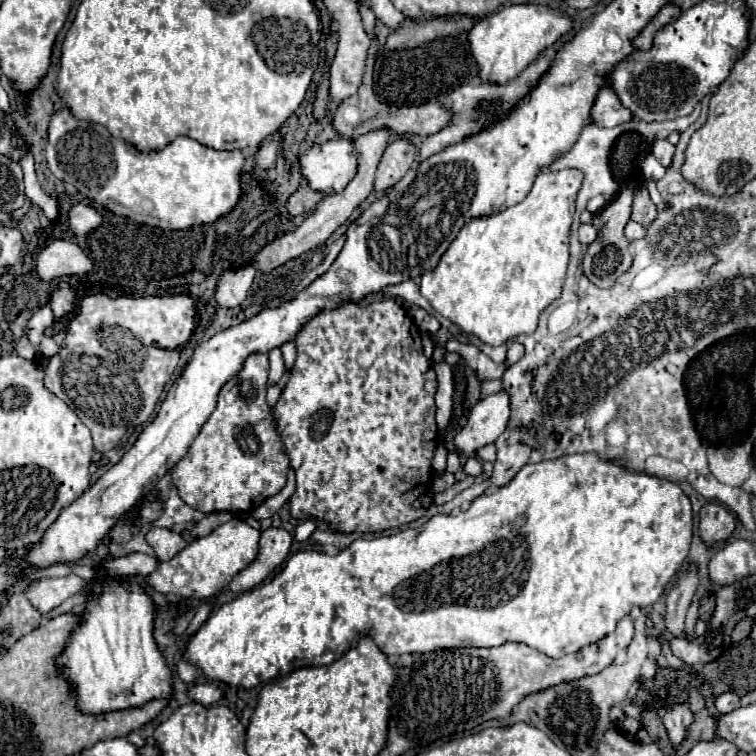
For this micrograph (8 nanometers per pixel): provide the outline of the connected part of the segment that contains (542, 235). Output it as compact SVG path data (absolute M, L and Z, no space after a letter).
M545 170L523 202L467 222L435 270L423 276L421 294L441 316L489 346L501 346L519 334L533 334L541 312L563 290L569 228L581 180L579 170Z

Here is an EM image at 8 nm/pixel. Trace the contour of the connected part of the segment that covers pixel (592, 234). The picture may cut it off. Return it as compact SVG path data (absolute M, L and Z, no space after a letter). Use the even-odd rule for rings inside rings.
M581 224L579 226L579 242L591 244L597 238L597 228L593 224Z

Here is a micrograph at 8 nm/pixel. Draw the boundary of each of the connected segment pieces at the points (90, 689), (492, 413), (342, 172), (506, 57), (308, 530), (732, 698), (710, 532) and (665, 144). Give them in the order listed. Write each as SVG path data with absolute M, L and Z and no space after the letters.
M109 580L105 584L97 584L93 592L99 598L91 600L85 606L83 622L75 628L75 632L67 640L63 654L57 658L61 674L75 688L79 708L87 714L101 714L109 710L127 710L143 706L153 698L169 698L173 694L173 674L153 640L153 600L135 582L119 584L117 580Z
M505 392L491 394L479 400L469 418L465 428L453 438L455 450L461 456L471 456L485 444L495 442L509 422L509 396Z
M337 138L313 146L303 152L301 170L313 190L323 194L341 192L357 174L355 144Z
M513 4L491 14L489 18L485 16L483 20L477 20L469 32L469 44L481 80L505 84L517 78L547 46L555 44L569 30L571 30L569 16L541 4L521 4L521 6Z
M305 520L305 522L301 522L301 524L297 526L297 530L295 530L295 538L297 538L299 542L305 542L305 540L315 532L315 528L317 528L315 520Z
M721 694L721 696L717 696L715 698L717 700L717 704L715 704L715 708L717 710L721 710L723 714L727 714L727 712L733 712L733 710L737 710L739 706L741 706L741 702L739 702L739 696L737 694Z
M705 504L699 512L699 534L707 546L729 540L735 530L735 518L721 504Z
M659 138L657 142L653 142L653 154L655 154L655 158L657 158L665 168L671 164L673 150L675 150L675 146L673 146L667 138Z

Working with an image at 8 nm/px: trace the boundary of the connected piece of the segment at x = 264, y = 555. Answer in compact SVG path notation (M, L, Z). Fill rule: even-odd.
M283 528L263 530L257 558L245 570L241 570L237 578L233 578L229 588L233 592L245 592L261 584L269 574L273 574L283 564L283 560L291 550L291 542L293 542L293 536Z

